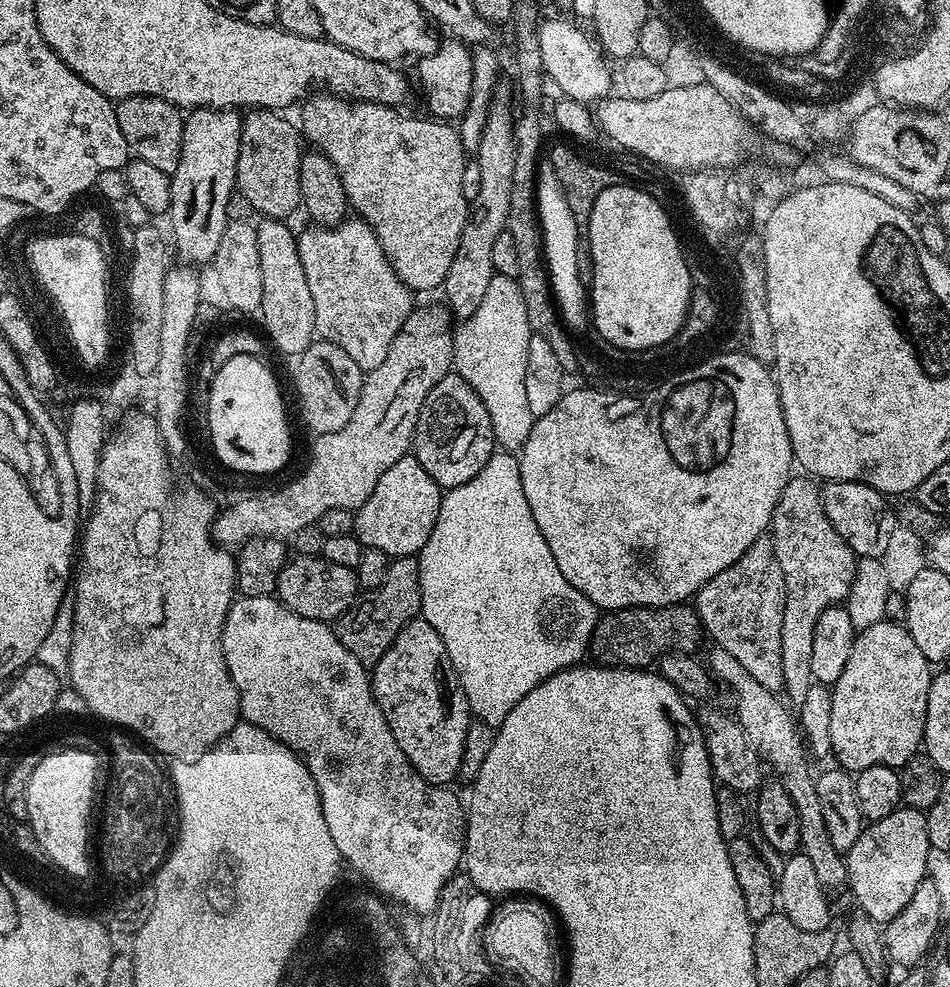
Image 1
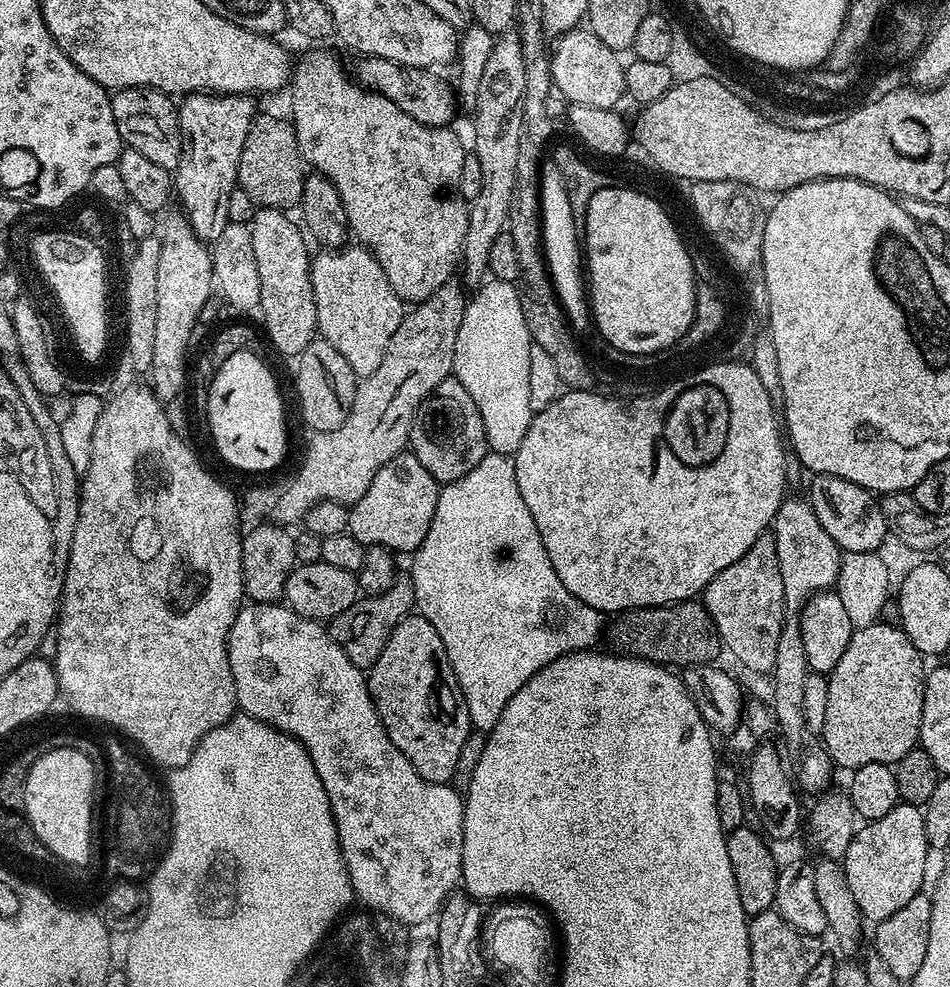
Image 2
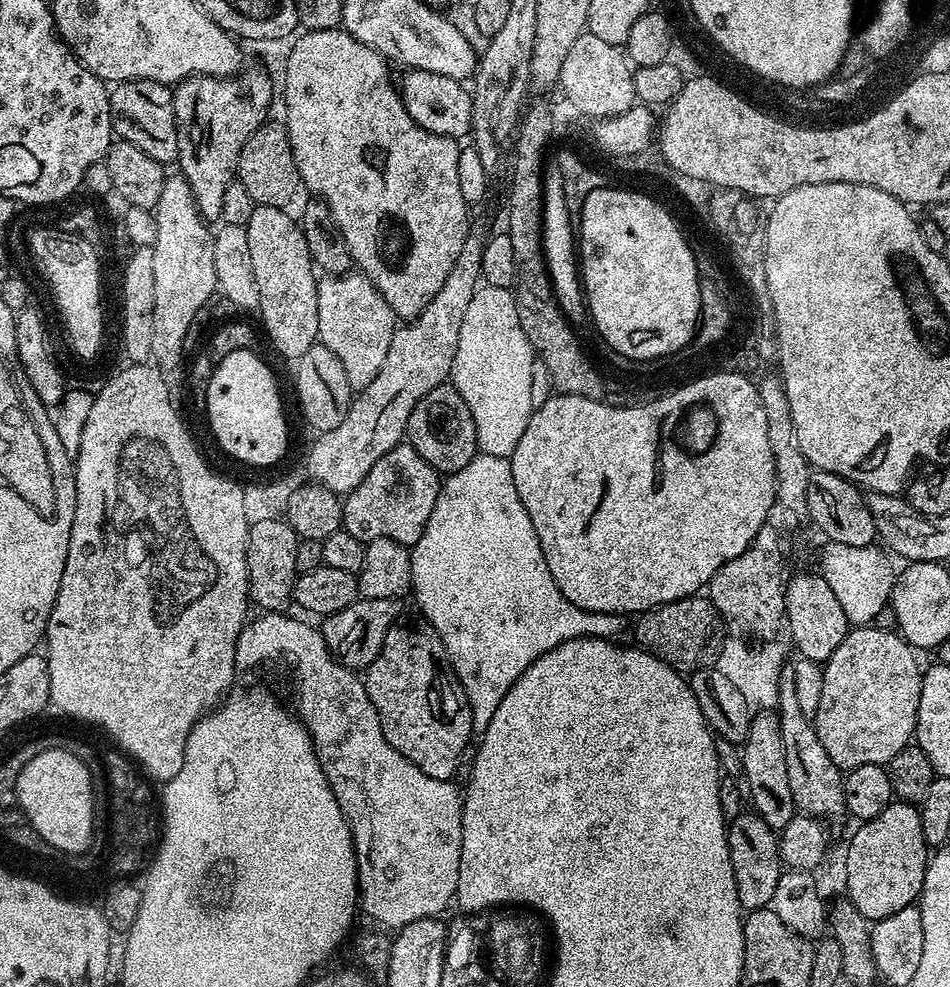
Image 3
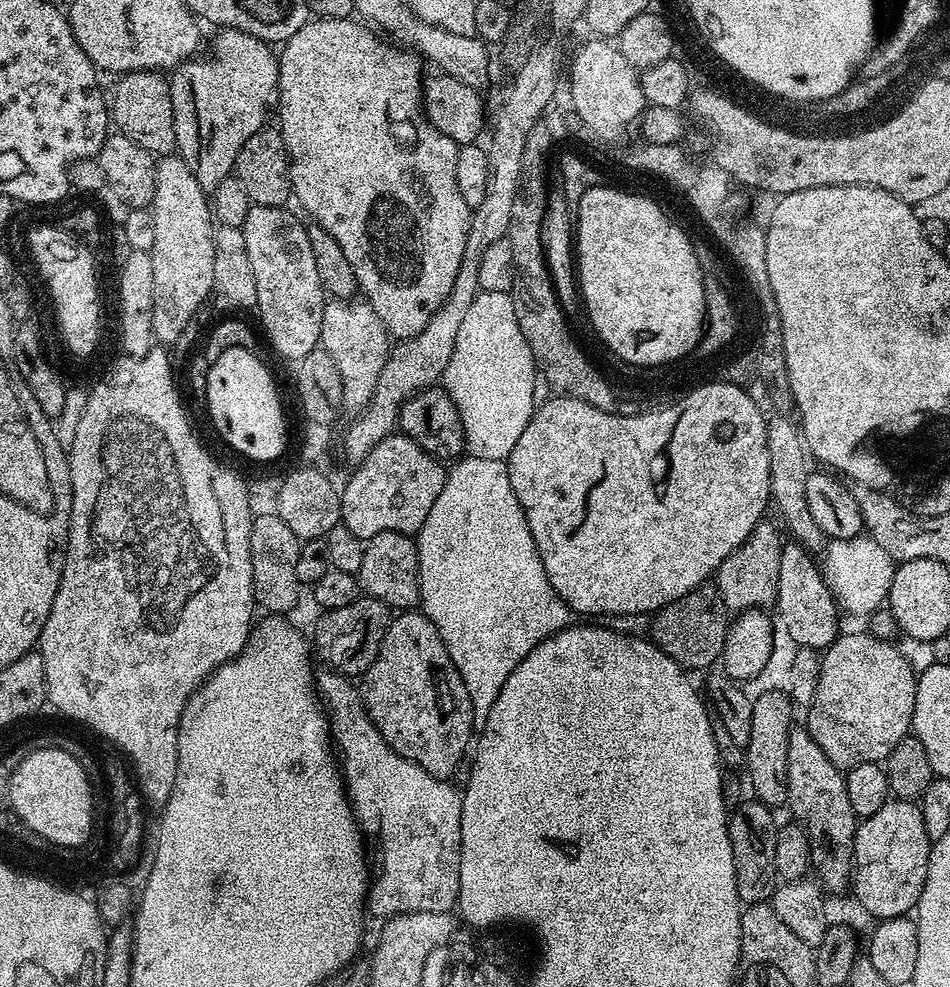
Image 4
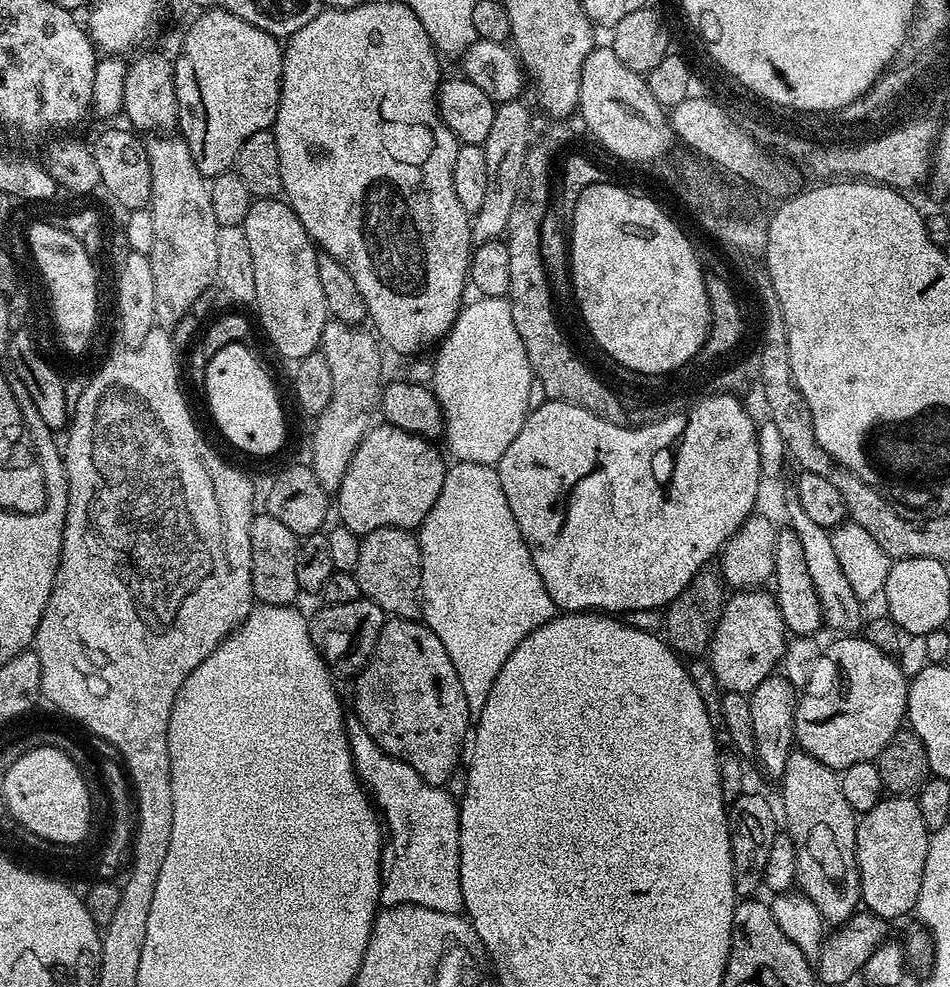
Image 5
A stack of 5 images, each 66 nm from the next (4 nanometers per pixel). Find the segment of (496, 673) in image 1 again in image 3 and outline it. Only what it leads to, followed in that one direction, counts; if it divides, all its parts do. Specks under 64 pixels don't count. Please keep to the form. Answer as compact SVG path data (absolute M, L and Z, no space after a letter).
M480 452L473 460L466 462L466 466L462 466L462 470L445 475L440 485L438 502L434 502L434 510L430 510L430 522L426 522L426 530L422 530L422 538L418 538L418 542L411 545L410 553L412 560L411 595L416 595L416 604L420 607L419 615L427 620L430 626L434 626L438 638L442 638L442 646L446 646L448 661L452 663L454 674L468 699L473 733L482 734L486 730L486 726L490 726L490 718L494 718L494 710L498 710L502 698L506 698L506 690L510 690L510 686L514 686L514 682L518 682L522 673L535 660L542 658L542 654L554 650L554 646L558 646L562 642L570 642L583 636L593 636L599 640L612 640L619 637L616 635L624 628L625 617L621 613L587 612L574 606L574 602L567 600L562 594L562 590L558 590L558 582L554 582L554 574L550 574L550 566L546 566L546 554L542 554L542 546L538 542L538 530L534 530L534 522L530 522L530 514L526 514L526 506L522 506L522 498L518 498L518 490L514 486L512 477L512 461L507 456Z

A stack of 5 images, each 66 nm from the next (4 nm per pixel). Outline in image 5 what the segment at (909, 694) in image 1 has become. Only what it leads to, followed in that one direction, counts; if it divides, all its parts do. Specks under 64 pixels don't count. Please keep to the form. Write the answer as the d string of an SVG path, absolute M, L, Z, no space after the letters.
M844 634L832 645L825 647L821 651L820 657L814 663L812 673L810 673L810 680L802 689L802 695L799 697L796 706L796 739L795 743L798 745L799 751L808 752L814 758L818 758L818 762L822 762L826 766L843 770L854 766L858 762L872 762L879 756L880 752L886 746L886 742L890 742L890 738L894 738L896 732L901 731L902 725L905 723L908 714L908 685L910 683L909 677L904 677L904 672L895 664L896 661L891 655L884 653L882 650L874 646L874 644L864 638L860 634Z

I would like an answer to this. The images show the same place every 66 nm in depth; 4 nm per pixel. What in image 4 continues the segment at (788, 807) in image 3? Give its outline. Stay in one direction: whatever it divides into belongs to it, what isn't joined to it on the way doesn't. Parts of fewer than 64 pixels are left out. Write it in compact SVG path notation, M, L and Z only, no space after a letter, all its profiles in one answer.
M772 691L755 697L752 701L752 729L748 752L748 780L752 783L751 795L773 810L782 809L788 803L788 779L786 778L786 746L794 727L794 705L785 693Z

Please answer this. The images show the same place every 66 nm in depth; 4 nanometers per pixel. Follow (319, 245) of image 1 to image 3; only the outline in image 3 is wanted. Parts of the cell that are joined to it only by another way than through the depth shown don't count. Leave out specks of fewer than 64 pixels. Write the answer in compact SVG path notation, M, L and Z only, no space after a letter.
M359 270L325 275L316 289L319 343L324 344L330 354L338 354L342 370L346 370L346 379L354 390L370 386L378 370L382 370L386 350L390 350L390 338L394 338L398 327L398 317L392 313L374 282Z

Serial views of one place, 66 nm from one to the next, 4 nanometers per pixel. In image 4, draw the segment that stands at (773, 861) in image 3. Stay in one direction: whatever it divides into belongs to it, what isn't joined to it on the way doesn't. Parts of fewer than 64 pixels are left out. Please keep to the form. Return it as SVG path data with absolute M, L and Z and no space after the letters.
M755 798L745 799L737 808L731 809L728 818L730 846L734 850L736 867L736 885L741 905L763 904L771 901L773 892L778 887L778 877L774 866L774 846L776 829L773 809L768 808Z

